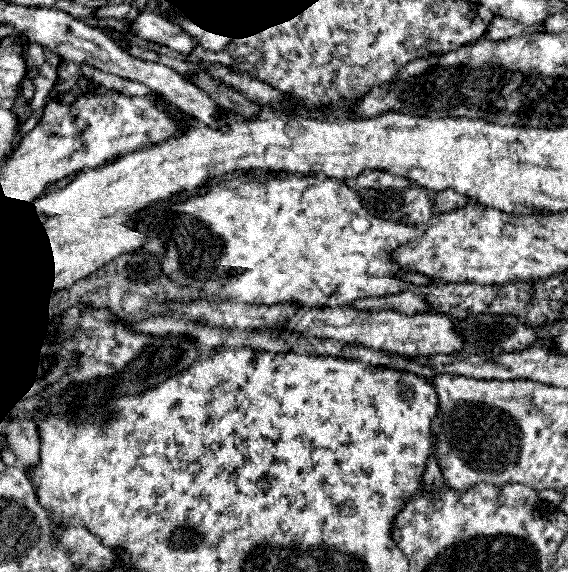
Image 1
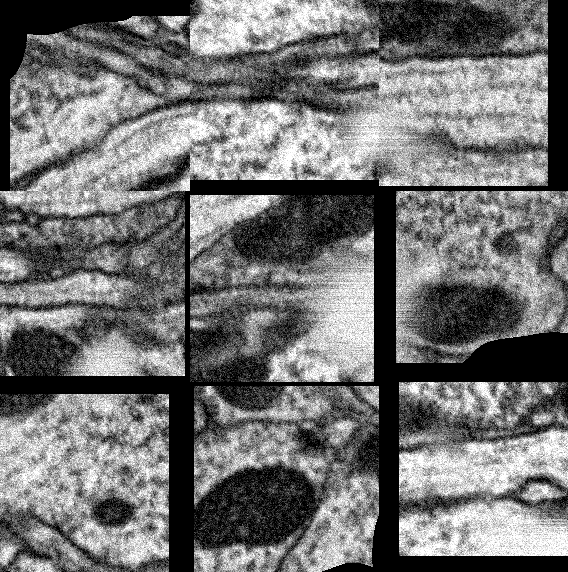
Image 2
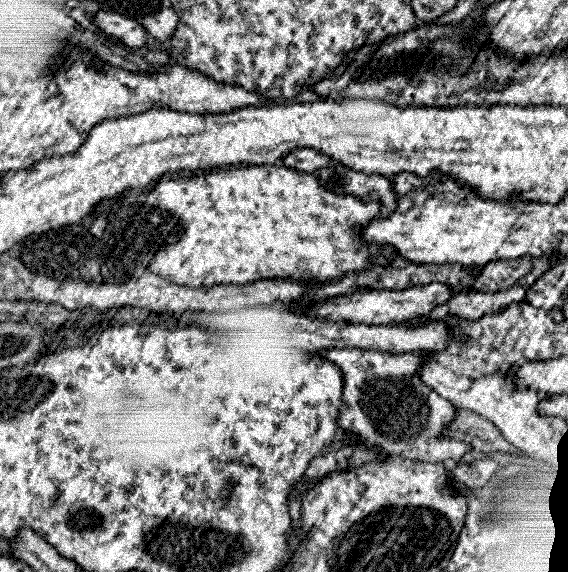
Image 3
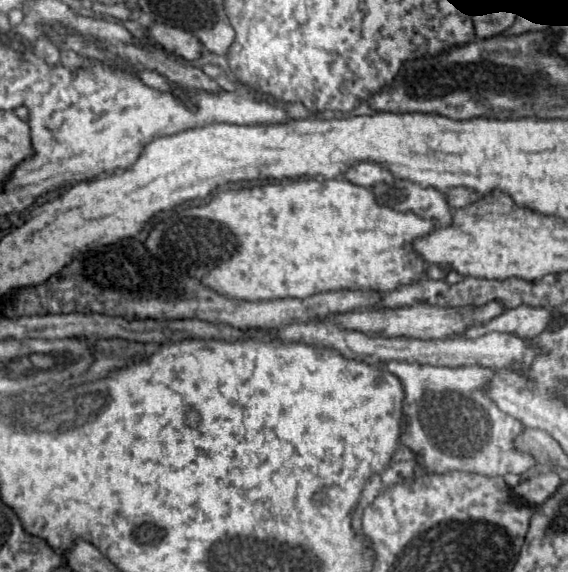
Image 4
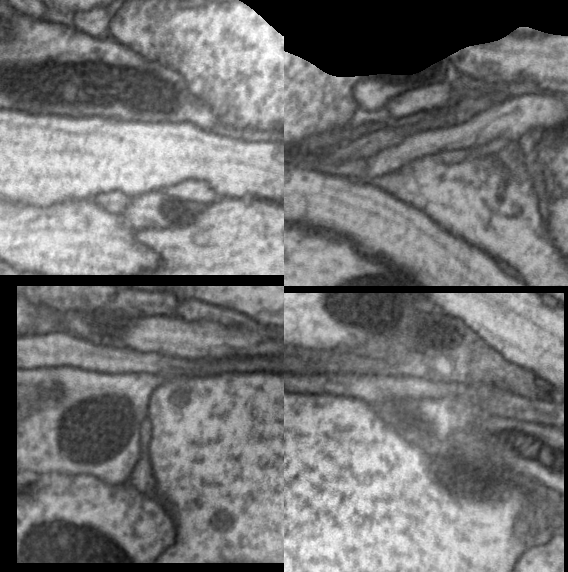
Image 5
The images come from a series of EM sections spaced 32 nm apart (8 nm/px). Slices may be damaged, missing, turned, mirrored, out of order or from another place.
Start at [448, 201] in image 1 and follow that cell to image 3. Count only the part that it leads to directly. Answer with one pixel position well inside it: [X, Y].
[404, 183]

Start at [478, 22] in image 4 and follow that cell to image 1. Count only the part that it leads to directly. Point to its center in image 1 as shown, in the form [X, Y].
[501, 28]

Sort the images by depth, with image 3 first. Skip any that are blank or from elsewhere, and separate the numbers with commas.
3, 4, 2, 5, 1

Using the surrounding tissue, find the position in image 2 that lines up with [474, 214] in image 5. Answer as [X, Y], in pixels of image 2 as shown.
[61, 128]

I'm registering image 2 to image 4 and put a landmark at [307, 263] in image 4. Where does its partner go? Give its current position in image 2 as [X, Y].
[272, 17]

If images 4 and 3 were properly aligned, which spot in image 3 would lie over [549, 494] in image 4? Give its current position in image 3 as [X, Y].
[490, 480]

